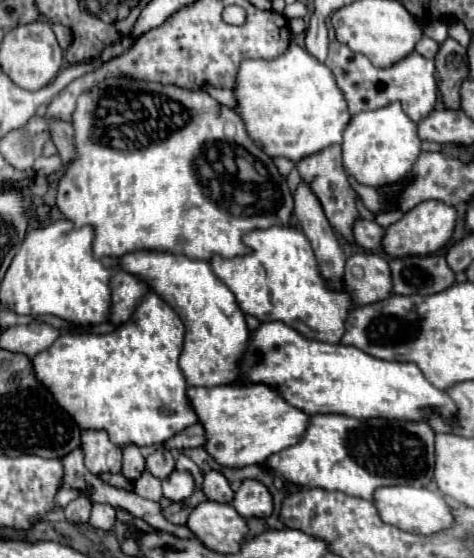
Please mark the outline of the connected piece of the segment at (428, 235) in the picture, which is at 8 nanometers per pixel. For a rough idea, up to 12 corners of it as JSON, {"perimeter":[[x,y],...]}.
{"perimeter":[[422,201],[386,227],[390,257],[430,255],[452,237],[456,209]]}

